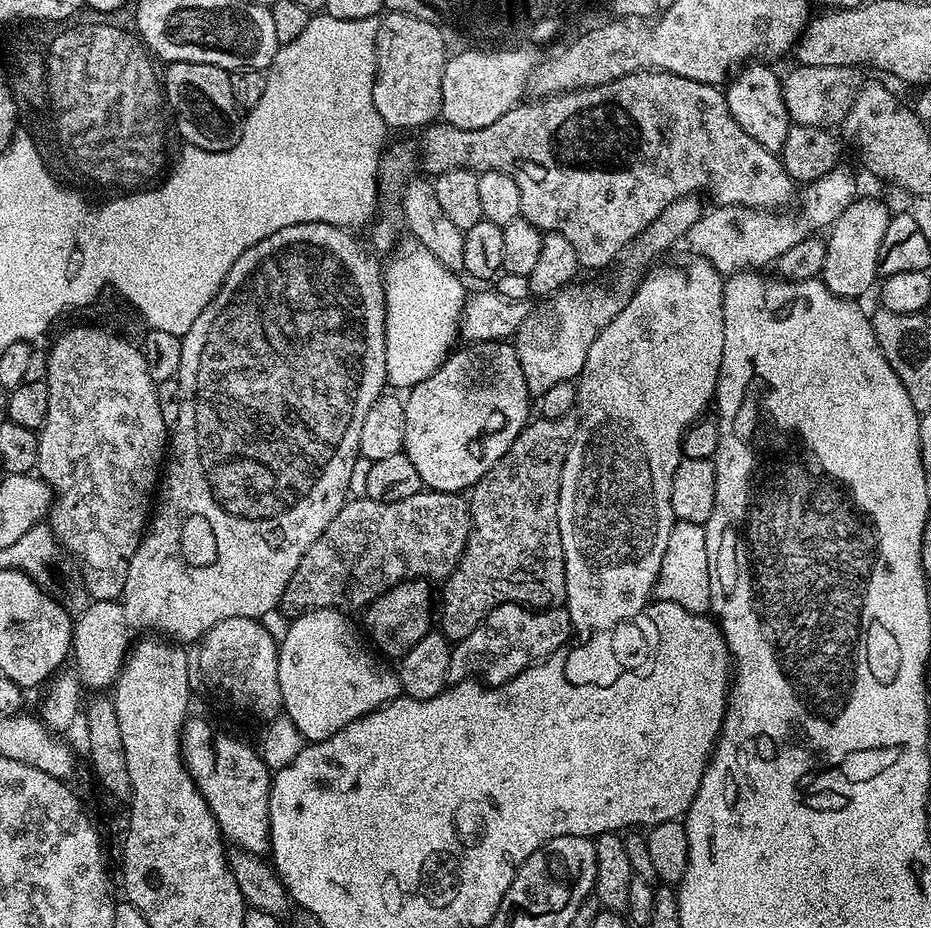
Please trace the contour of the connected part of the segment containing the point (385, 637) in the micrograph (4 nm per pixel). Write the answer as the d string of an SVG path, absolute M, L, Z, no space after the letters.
M419 578L402 580L393 588L383 592L373 604L363 609L362 616L364 616L365 628L363 631L365 633L368 631L372 635L373 641L371 640L371 643L385 657L399 658L405 656L410 650L410 646L414 646L414 642L418 642L426 633L433 631L434 592L432 596L432 588L433 585L429 581Z

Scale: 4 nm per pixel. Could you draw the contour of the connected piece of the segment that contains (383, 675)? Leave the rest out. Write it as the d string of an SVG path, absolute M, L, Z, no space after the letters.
M310 608L291 621L284 640L282 636L279 641L278 686L282 690L282 712L298 726L305 741L330 738L342 726L401 695L399 675L393 669L391 672L367 643L360 641L361 633L358 628L356 633L348 619L339 608Z

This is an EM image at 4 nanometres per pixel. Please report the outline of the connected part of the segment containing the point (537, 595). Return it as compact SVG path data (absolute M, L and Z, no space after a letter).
M575 415L554 418L553 420L544 420L541 428L532 428L526 426L514 438L510 450L498 458L498 462L492 467L477 484L470 489L470 499L468 500L468 509L472 515L472 529L468 535L468 541L464 547L464 554L456 564L456 569L450 573L447 580L443 581L442 588L444 593L438 596L438 628L443 632L444 637L449 642L459 642L476 629L483 622L486 614L494 610L499 604L523 604L533 610L550 608L559 605L564 600L566 594L566 574L564 573L564 551L562 550L562 534L558 530L558 494L560 493L560 479L562 478L562 466L566 462L566 454L569 446L572 445L572 436L576 433L577 417Z

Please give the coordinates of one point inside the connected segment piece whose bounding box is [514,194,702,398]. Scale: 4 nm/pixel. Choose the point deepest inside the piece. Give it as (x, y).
(552, 343)

